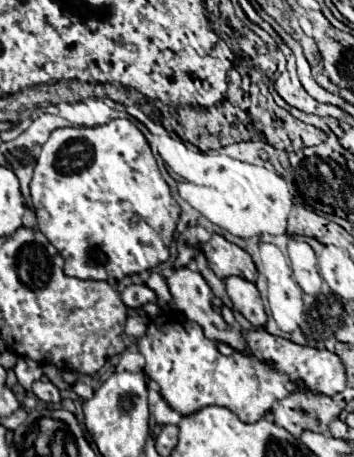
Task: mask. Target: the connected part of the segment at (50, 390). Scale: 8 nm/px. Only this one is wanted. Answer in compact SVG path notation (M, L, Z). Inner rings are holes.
M36 380L36 382L32 384L32 392L34 392L42 402L52 402L52 404L56 404L56 402L60 402L60 400L62 400L62 398L60 398L58 388L56 388L52 382Z

